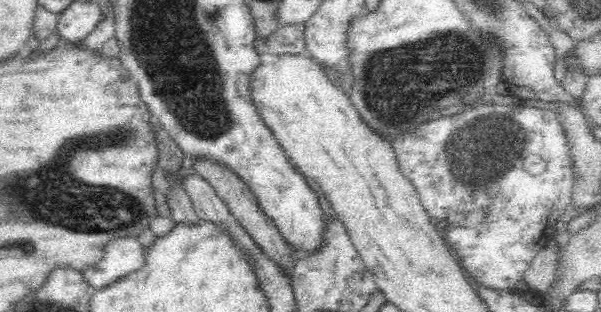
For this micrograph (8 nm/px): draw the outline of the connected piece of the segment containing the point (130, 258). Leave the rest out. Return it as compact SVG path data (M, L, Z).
M137 238L119 239L106 246L106 256L82 273L96 290L117 284L146 266L145 248Z

